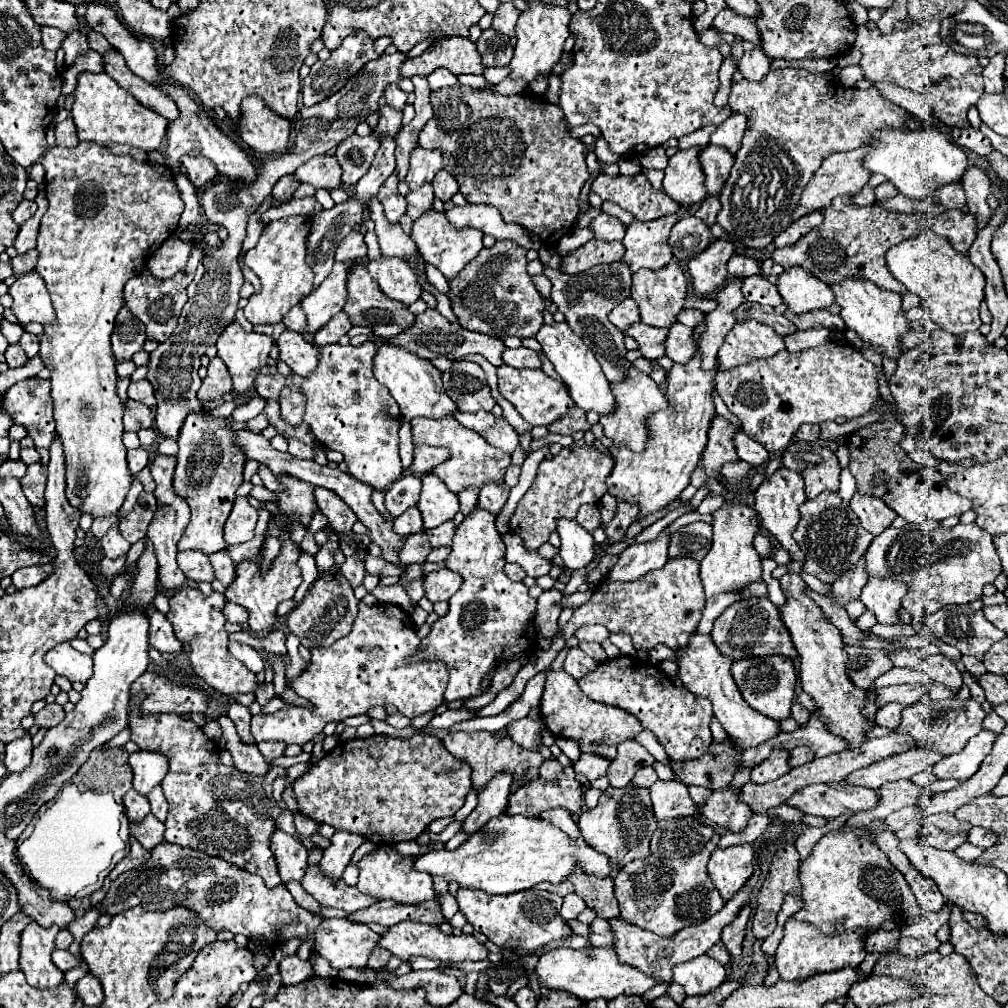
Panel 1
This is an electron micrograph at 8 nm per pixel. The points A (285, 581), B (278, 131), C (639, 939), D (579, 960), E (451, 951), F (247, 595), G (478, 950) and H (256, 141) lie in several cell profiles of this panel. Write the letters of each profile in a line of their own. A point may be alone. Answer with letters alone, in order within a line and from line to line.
A F
B H
C
D
E G

